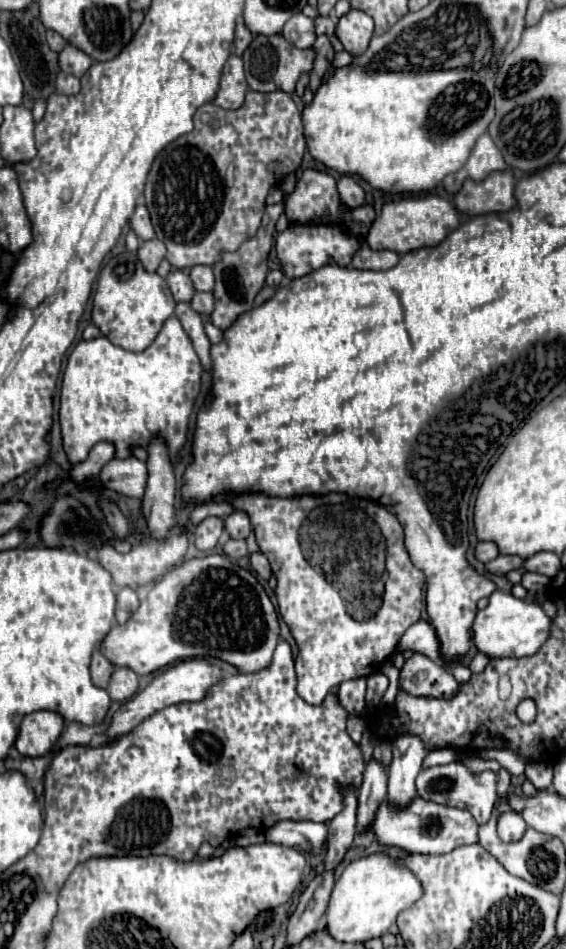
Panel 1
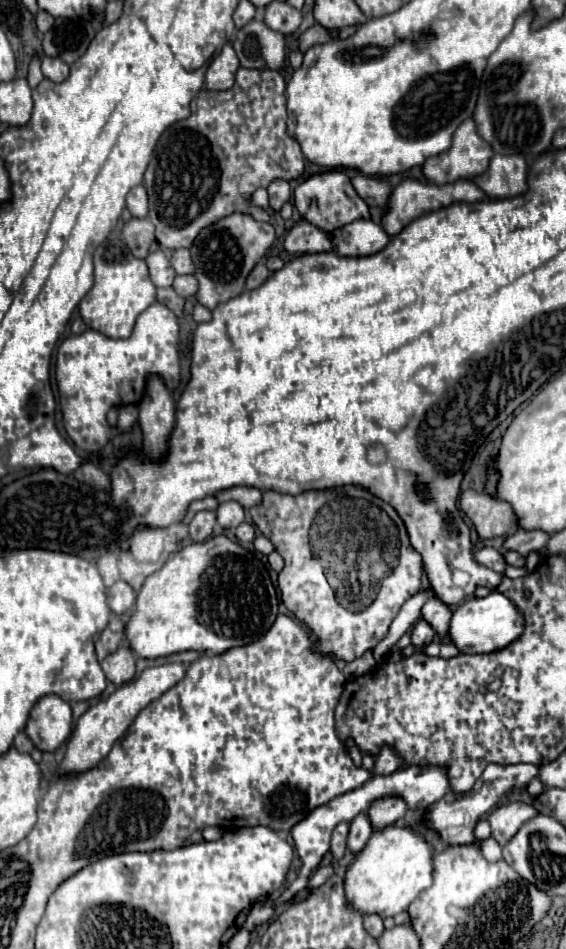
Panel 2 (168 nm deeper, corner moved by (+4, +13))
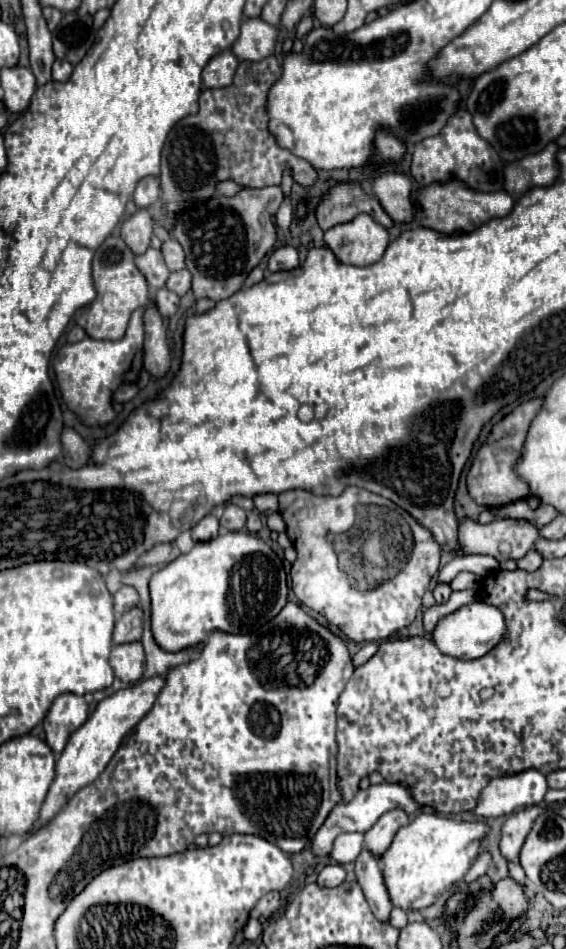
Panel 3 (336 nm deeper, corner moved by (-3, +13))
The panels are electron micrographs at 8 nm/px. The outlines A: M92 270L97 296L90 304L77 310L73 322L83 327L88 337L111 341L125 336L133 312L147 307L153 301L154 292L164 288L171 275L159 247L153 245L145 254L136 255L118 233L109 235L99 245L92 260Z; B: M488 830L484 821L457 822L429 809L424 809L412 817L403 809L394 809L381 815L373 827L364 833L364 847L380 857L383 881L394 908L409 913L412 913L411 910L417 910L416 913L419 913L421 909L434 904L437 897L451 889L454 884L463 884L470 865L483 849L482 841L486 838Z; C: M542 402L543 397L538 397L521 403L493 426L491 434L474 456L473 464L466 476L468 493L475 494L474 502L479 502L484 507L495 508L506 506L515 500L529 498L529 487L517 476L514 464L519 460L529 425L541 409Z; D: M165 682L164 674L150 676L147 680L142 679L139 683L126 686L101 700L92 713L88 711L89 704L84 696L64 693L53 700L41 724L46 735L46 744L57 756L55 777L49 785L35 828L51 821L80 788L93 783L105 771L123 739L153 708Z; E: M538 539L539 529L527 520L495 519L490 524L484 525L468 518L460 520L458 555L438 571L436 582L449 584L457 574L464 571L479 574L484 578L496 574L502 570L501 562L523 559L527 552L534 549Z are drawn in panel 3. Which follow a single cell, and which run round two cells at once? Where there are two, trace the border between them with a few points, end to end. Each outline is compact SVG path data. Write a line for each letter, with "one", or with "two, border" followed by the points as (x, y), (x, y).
A: two, border (136, 255), (134, 257), (136, 266), (144, 275), (149, 291), (152, 294)
B: two, border (412, 817), (394, 834), (390, 844), (380, 857)
C: one
D: two, border (90, 713), (86, 720), (68, 738), (64, 748), (57, 756)
E: two, border (458, 555), (486, 553), (492, 555), (500, 562)

